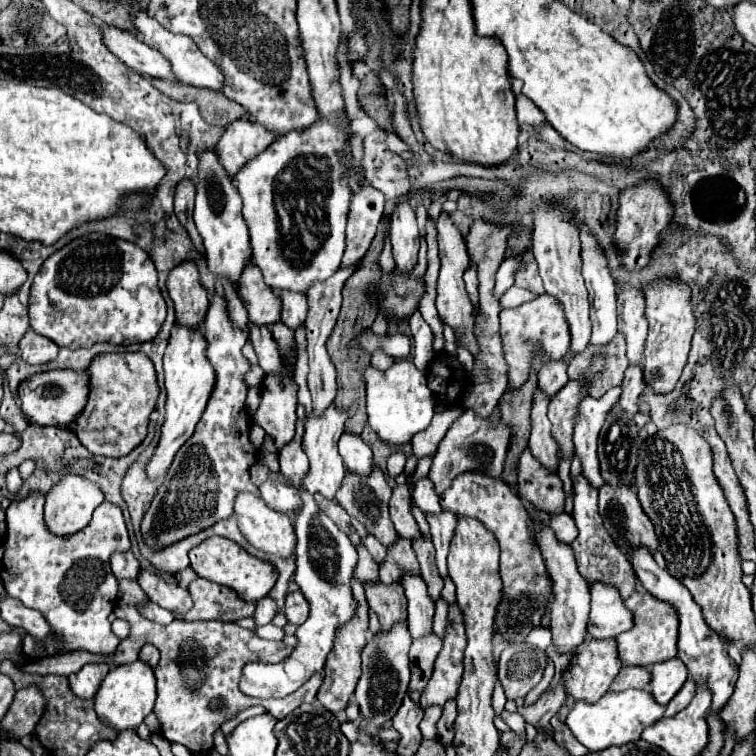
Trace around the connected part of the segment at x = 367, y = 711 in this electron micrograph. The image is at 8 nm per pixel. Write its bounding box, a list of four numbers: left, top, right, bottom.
[354,621,412,733]

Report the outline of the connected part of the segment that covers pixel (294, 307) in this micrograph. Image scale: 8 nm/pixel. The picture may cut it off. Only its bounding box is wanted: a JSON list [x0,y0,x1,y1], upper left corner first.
[278,293,306,329]

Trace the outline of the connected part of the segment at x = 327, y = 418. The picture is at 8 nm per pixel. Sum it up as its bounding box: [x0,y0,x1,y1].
[302,403,348,499]

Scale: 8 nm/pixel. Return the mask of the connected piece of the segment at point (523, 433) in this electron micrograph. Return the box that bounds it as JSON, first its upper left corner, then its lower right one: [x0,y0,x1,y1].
[500,377,538,485]

